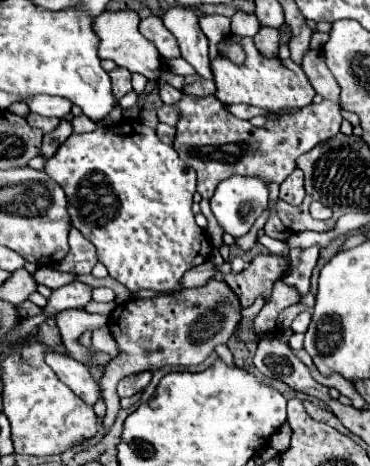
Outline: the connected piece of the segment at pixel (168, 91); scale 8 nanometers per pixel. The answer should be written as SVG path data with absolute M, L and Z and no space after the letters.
M159 84L159 96L165 104L171 104L173 100L177 100L177 96L181 96L181 92L171 84Z

